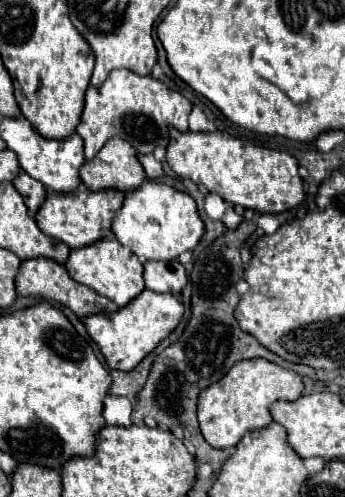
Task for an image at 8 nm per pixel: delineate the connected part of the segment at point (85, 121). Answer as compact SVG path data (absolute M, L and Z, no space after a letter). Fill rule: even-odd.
M115 70L103 86L89 86L85 92L85 108L81 114L81 124L77 126L77 134L85 142L85 158L93 160L105 142L115 136L131 142L139 154L153 154L155 150L167 146L171 128L189 132L187 120L191 108L193 106L185 96L169 90L159 80L127 70Z

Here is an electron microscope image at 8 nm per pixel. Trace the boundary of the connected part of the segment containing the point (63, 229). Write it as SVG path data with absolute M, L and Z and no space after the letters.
M79 188L73 194L49 194L35 220L47 236L61 240L69 248L85 248L87 244L95 244L111 234L111 222L123 208L123 200L125 194L119 190L91 192L87 188Z

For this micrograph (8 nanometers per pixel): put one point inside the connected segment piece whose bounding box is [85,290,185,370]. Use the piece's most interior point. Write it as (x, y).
(125, 338)

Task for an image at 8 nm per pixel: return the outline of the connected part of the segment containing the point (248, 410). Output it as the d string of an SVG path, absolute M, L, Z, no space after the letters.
M251 358L241 360L227 372L227 376L211 388L203 390L203 396L199 396L199 408L197 418L201 432L205 440L221 450L233 450L241 438L251 432L265 428L273 422L269 406L277 400L297 400L303 396L303 380L301 376L285 366L279 366L275 362L269 362L265 358Z

